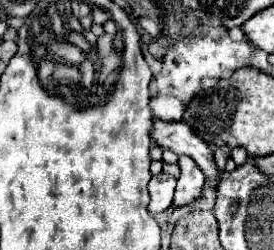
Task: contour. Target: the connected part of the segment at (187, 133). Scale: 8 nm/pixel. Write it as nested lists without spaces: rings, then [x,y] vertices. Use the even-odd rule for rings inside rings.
[[[154,119],[154,131],[152,131],[152,139],[164,147],[170,149],[178,155],[190,155],[198,167],[204,171],[204,175],[208,179],[216,177],[220,171],[214,163],[212,151],[210,147],[192,131],[190,125],[186,123],[166,123],[160,119]]]

